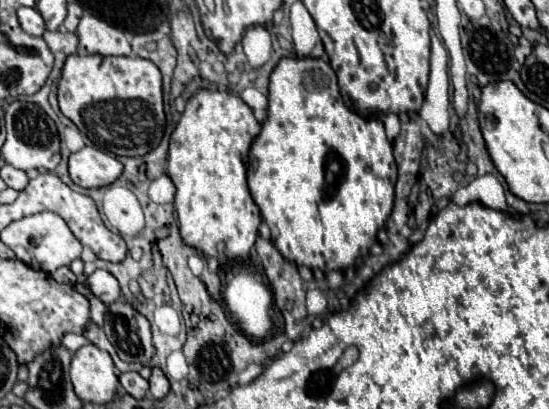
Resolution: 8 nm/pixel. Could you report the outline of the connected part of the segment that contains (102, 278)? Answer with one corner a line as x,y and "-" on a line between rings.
95,270
89,276
83,276
81,284
87,284
87,288
91,288
91,294
97,296
105,306
121,300
119,282
107,270

